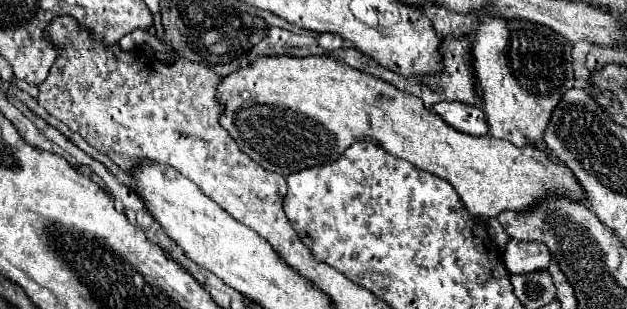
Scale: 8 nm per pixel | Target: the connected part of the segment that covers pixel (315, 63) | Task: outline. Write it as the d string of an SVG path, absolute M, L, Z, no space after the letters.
M331 55L303 59L257 57L247 67L233 71L231 75L223 77L223 81L219 81L217 101L223 105L223 113L219 117L221 127L235 139L239 149L263 169L285 177L305 167L333 163L355 141L373 141L393 157L405 159L417 169L449 181L459 193L467 211L477 217L495 217L507 209L525 211L545 193L563 193L571 199L585 197L583 189L573 179L573 173L563 163L553 161L545 151L537 151L531 147L515 147L509 141L495 139L491 135L473 137L455 131L437 113L427 109L421 99L395 89L383 79L361 73Z

